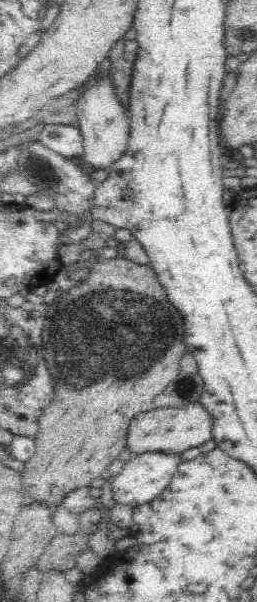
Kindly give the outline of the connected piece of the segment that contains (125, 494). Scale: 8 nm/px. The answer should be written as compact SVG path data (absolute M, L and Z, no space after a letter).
M145 451L141 455L131 455L130 459L124 462L121 471L114 475L114 501L126 503L133 508L141 503L149 503L151 499L155 499L169 486L182 461L181 453L167 451Z

